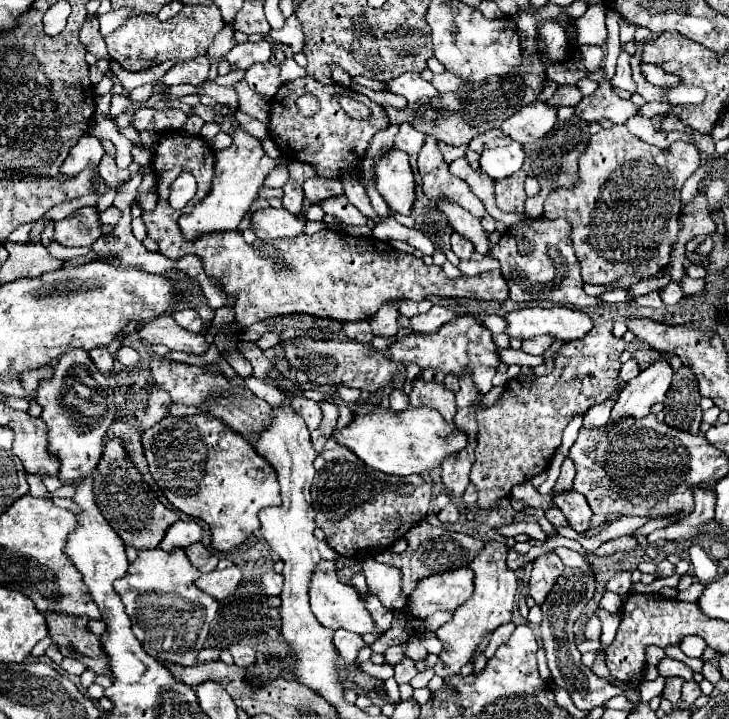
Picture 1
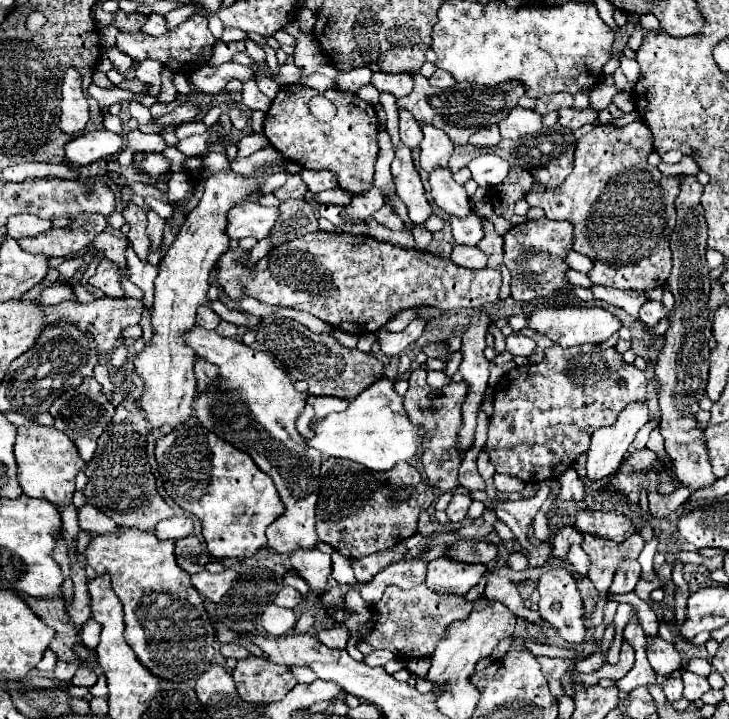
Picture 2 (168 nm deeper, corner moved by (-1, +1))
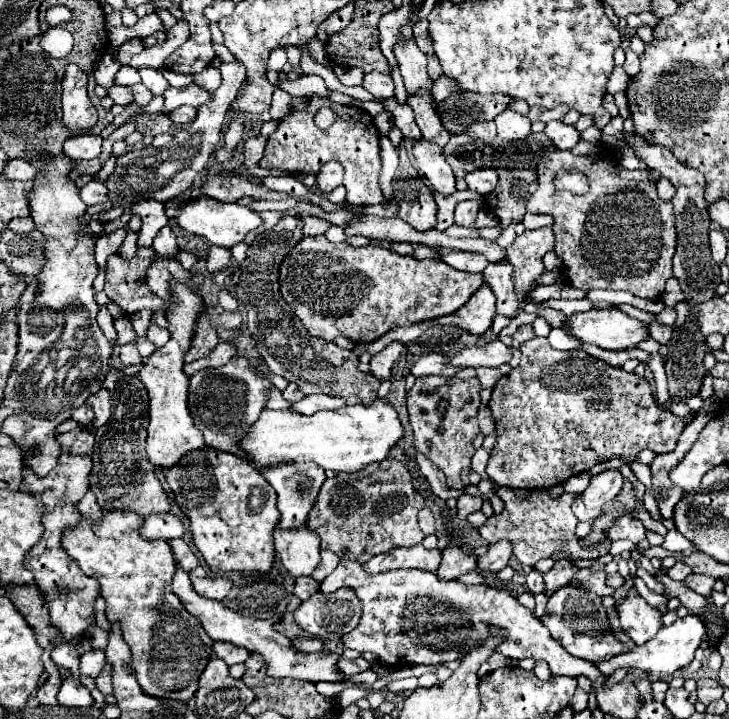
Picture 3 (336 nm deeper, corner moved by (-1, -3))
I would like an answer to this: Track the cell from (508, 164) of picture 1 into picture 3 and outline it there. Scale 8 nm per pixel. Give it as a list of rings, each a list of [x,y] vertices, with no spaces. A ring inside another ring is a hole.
[[[475,170],[465,176],[469,190],[477,194],[489,194],[497,186],[497,172],[495,170]]]

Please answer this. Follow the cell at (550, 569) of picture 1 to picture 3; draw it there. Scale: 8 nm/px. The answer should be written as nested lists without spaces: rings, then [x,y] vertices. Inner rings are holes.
[[[565,586],[563,590],[557,590],[549,598],[541,622],[551,630],[553,638],[557,642],[561,642],[561,646],[577,658],[601,662],[601,660],[609,660],[617,654],[623,654],[623,642],[619,642],[615,636],[609,636],[611,626],[607,620],[607,612],[601,604],[601,598],[593,592],[579,590],[573,586]]]

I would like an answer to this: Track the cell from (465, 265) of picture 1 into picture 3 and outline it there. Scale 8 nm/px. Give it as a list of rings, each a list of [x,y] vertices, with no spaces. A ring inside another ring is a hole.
[[[449,252],[443,256],[443,262],[455,270],[473,272],[473,274],[481,274],[489,264],[483,254],[473,254],[473,252]]]

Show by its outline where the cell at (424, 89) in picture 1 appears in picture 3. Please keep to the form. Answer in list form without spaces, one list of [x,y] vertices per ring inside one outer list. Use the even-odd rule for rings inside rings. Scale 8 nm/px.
[[[369,72],[363,78],[363,88],[371,92],[375,98],[391,98],[393,96],[393,78],[381,72]]]

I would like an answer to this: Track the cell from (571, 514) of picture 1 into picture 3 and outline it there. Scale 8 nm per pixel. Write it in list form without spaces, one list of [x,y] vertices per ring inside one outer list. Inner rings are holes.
[[[619,518],[619,522],[615,522],[615,526],[607,532],[607,536],[611,540],[627,538],[627,540],[639,544],[641,540],[645,540],[645,526],[637,518]]]

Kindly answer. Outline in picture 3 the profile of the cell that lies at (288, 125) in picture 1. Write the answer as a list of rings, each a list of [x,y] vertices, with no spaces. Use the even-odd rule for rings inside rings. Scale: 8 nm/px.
[[[311,98],[307,110],[291,112],[287,118],[279,122],[275,134],[269,136],[267,148],[263,158],[259,160],[261,168],[277,168],[277,170],[303,170],[307,174],[317,174],[317,170],[329,162],[337,160],[345,170],[345,188],[347,188],[347,202],[355,206],[373,206],[373,204],[387,204],[389,198],[383,196],[379,188],[379,132],[373,124],[373,118],[365,110],[355,110],[351,106],[341,106],[325,98]],[[319,108],[331,108],[335,112],[335,122],[327,130],[319,130],[313,122]]]

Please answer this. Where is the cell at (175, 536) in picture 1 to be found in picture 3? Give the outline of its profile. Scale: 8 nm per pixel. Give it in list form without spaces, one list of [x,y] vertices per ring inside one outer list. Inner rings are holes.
[[[149,514],[143,518],[143,526],[139,528],[141,536],[147,540],[171,540],[171,538],[183,538],[183,522],[171,514]]]

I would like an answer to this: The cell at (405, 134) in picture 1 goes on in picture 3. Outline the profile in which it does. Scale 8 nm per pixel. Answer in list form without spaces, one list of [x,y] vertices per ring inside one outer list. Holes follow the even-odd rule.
[[[389,98],[389,100],[383,100],[385,102],[385,108],[393,112],[395,116],[395,126],[401,128],[403,136],[409,138],[409,140],[419,140],[421,138],[421,130],[415,122],[415,112],[411,110],[411,106],[407,104],[397,104],[395,98]]]

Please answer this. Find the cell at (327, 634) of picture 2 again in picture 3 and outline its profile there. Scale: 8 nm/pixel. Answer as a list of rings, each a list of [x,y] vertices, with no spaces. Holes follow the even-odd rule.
[[[299,636],[299,638],[293,638],[293,648],[303,652],[303,654],[311,654],[311,652],[319,652],[323,650],[325,642],[321,640],[315,640],[315,638],[305,638],[305,636]]]

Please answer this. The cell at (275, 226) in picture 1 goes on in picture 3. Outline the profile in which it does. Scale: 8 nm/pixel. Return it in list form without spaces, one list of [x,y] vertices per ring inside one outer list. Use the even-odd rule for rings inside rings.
[[[199,196],[199,198],[189,198],[189,200],[169,198],[165,204],[165,214],[167,214],[167,218],[173,218],[183,230],[203,236],[211,244],[223,246],[223,248],[233,248],[237,242],[241,242],[245,238],[247,232],[261,226],[261,218],[257,212],[253,212],[241,204],[219,202],[211,196]]]

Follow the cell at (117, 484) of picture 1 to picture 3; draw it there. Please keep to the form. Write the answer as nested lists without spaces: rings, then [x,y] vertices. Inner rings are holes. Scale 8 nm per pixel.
[[[111,368],[103,384],[111,394],[111,418],[95,432],[91,492],[103,510],[135,510],[141,516],[169,512],[169,498],[157,480],[145,454],[149,396],[139,376],[127,376],[123,368]]]

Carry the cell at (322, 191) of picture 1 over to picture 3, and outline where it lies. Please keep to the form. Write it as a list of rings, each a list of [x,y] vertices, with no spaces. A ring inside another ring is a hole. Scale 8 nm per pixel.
[[[327,162],[327,164],[323,164],[323,168],[317,174],[317,186],[323,192],[331,192],[341,182],[343,182],[343,168],[339,166],[339,162]]]

